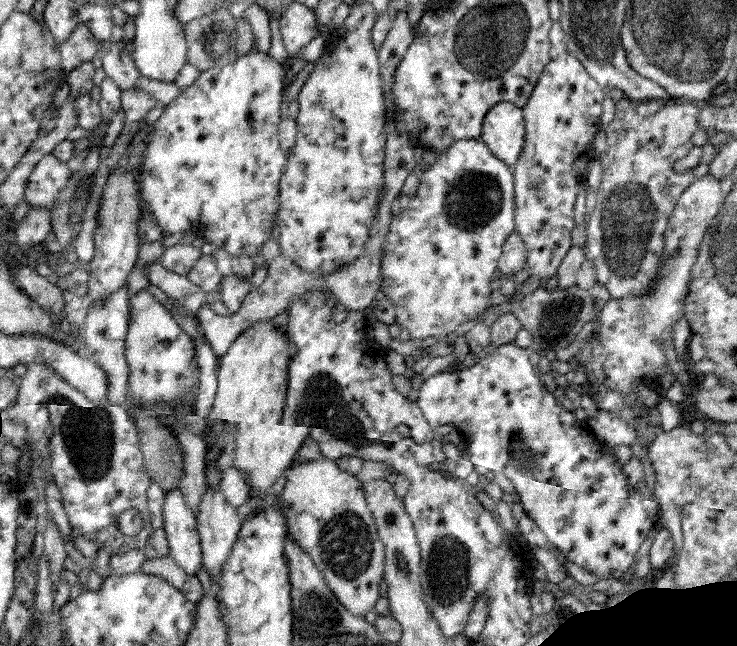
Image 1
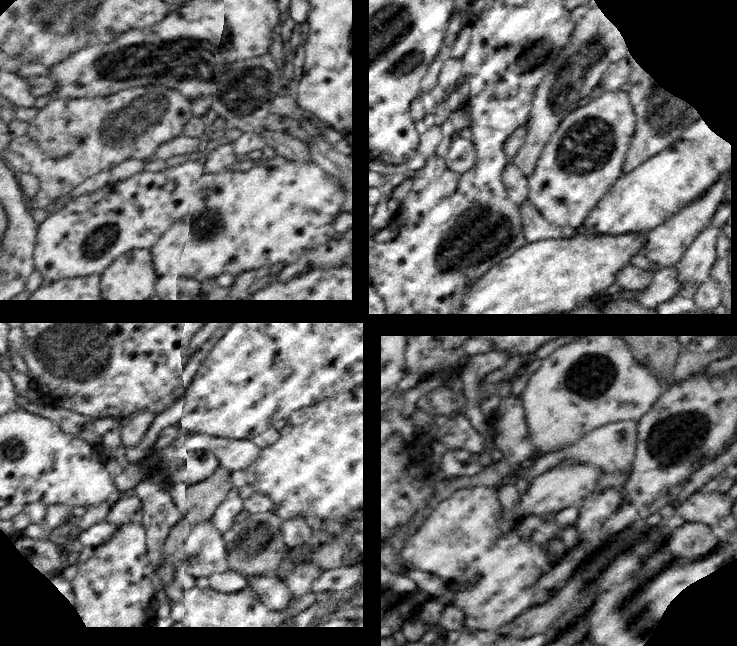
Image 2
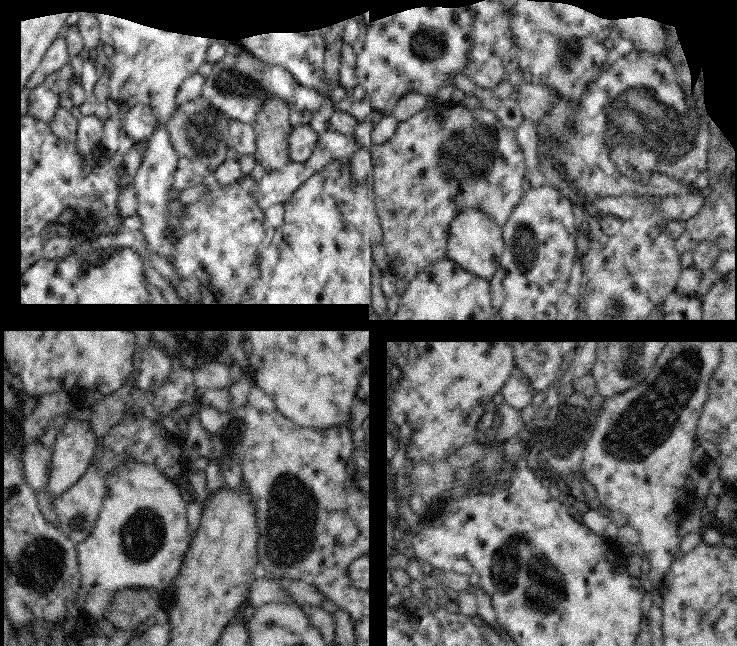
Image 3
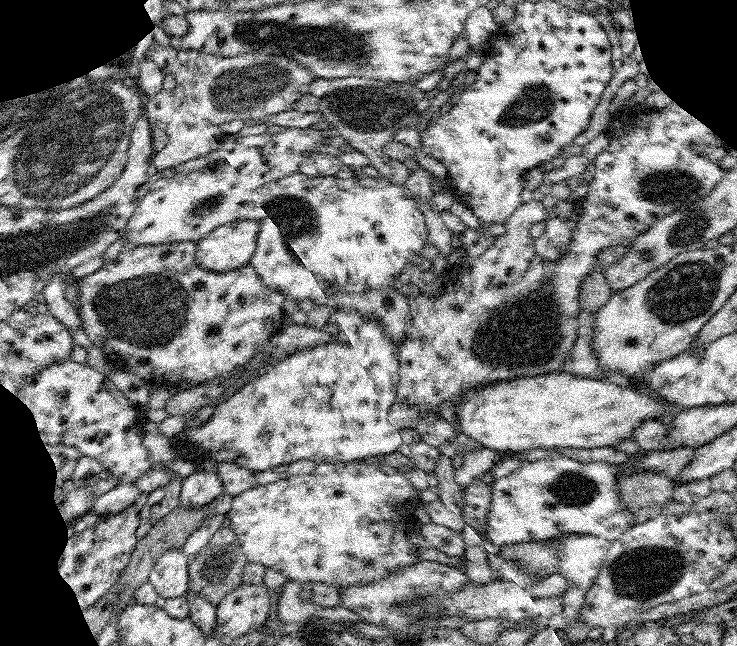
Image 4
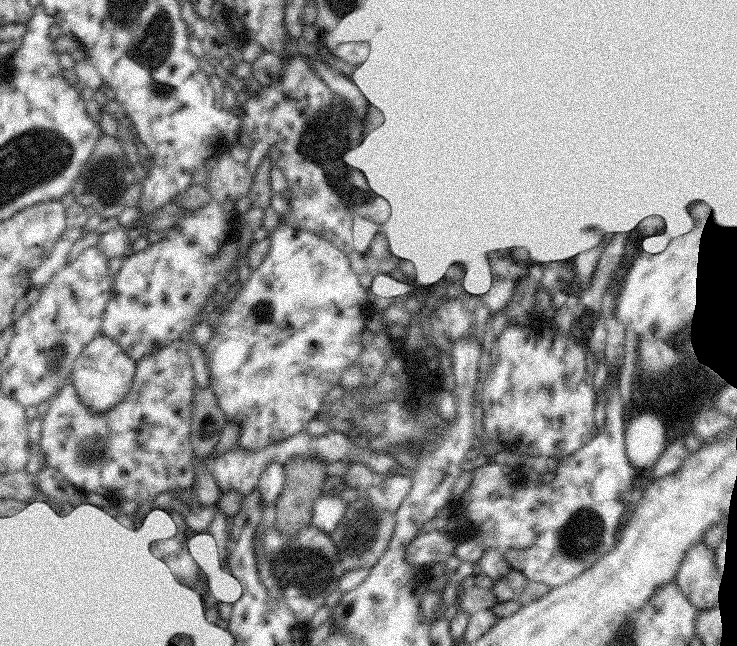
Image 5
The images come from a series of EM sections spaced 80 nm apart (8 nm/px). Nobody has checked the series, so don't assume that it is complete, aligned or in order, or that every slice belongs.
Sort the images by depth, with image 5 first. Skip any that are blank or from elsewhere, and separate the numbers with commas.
5, 3, 2, 4, 1

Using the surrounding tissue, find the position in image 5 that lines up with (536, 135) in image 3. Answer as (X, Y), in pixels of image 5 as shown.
(30, 456)

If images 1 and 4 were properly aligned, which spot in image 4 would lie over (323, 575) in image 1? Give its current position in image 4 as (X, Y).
(717, 310)

